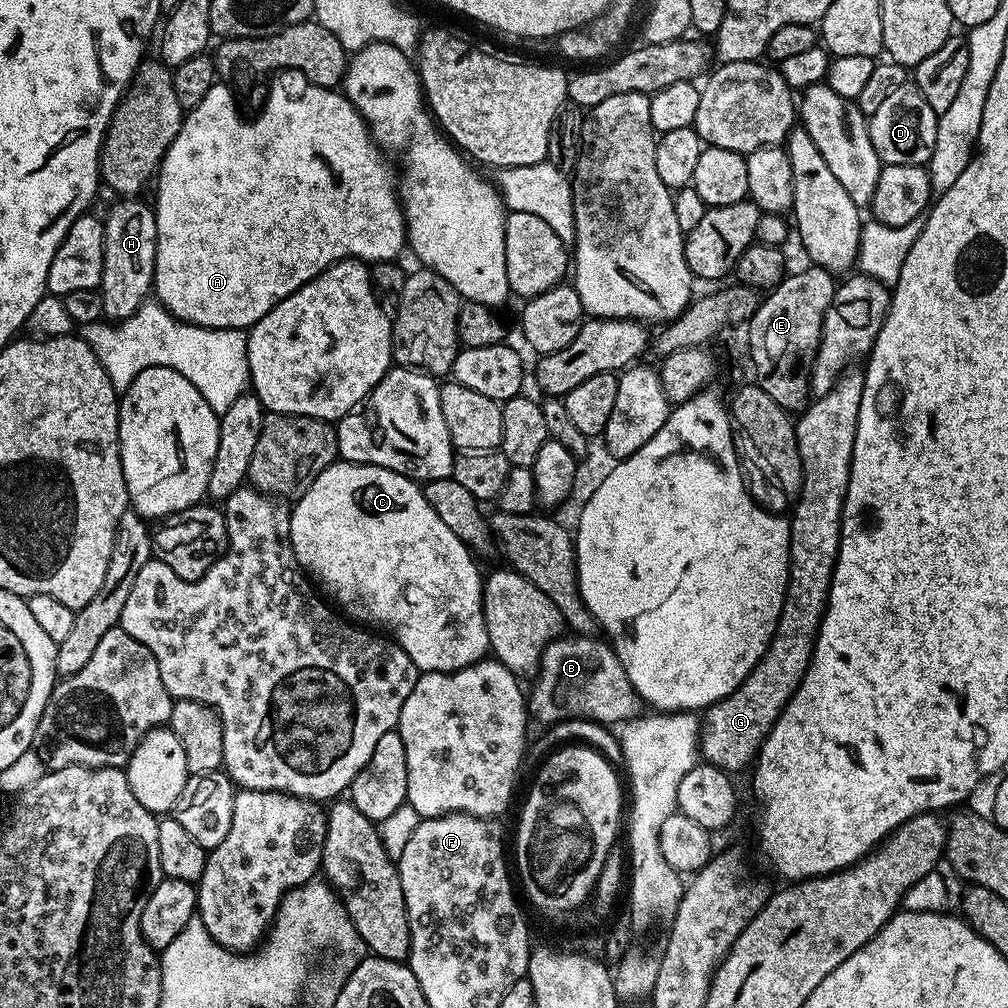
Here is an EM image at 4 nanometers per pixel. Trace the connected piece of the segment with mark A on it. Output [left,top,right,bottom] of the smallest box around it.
[154,82,406,329]

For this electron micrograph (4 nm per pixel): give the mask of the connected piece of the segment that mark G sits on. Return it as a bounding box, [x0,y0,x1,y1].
[699,366,864,774]

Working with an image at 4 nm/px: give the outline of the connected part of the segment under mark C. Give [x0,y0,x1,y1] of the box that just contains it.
[290,458,489,673]

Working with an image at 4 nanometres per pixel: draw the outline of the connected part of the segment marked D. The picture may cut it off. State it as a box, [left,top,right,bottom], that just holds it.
[869,86,938,165]

